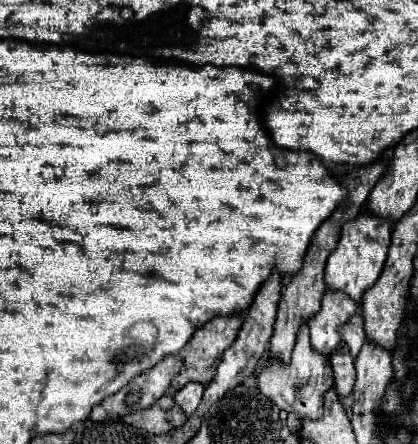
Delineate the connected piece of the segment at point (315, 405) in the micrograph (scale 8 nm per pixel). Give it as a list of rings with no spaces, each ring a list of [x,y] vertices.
[[[305,323],[299,329],[291,361],[283,365],[281,359],[267,357],[267,363],[257,375],[257,387],[279,409],[285,409],[287,413],[297,413],[301,419],[319,419],[323,415],[323,395],[333,387],[333,371],[329,367],[329,359],[319,355],[319,351],[311,347],[309,327]]]

